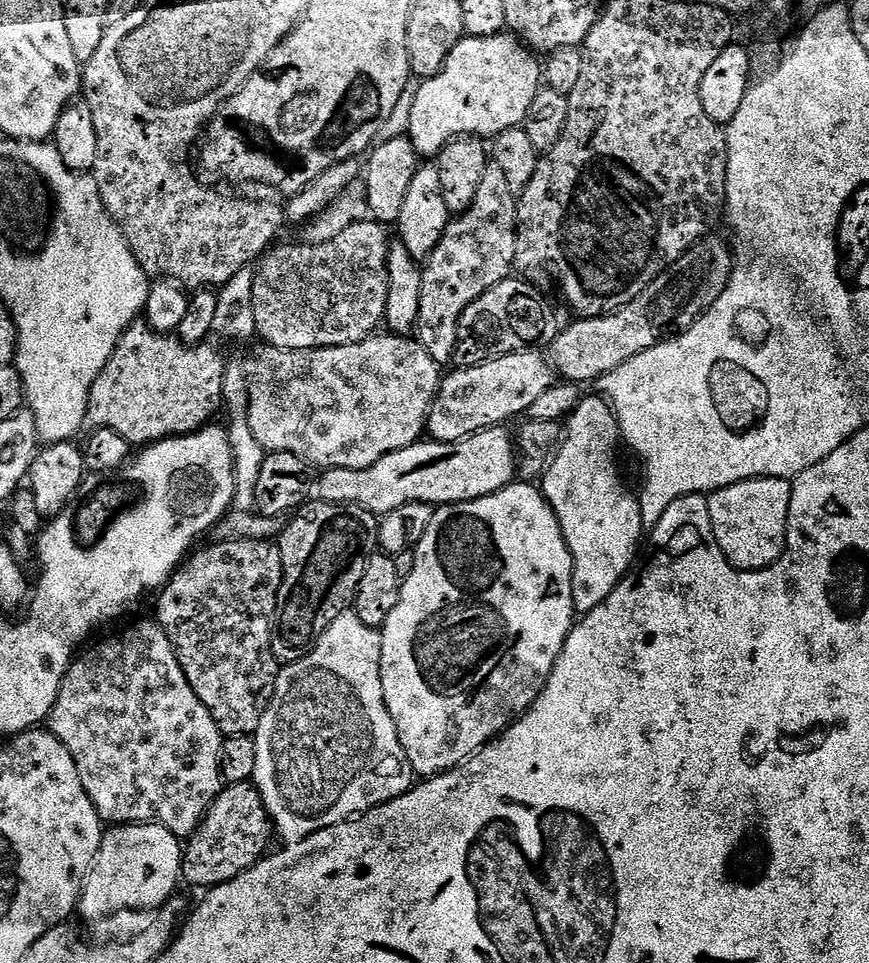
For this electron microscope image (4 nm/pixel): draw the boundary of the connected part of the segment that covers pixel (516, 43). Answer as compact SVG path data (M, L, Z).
M511 34L494 38L462 39L446 60L446 66L434 78L415 89L414 110L410 112L407 137L416 148L417 157L436 158L451 140L461 136L495 138L508 128L518 128L528 119L528 111L542 87L542 64L531 48Z

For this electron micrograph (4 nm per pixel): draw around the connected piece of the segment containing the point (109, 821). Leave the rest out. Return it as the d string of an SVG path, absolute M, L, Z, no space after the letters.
M151 619L148 620L126 629L121 636L116 636L113 640L102 641L97 648L90 649L88 653L85 651L68 668L68 673L64 675L64 681L58 690L58 698L52 707L50 730L64 743L66 750L70 750L70 754L78 766L82 786L86 790L90 802L94 802L94 806L100 811L100 819L105 825L161 824L162 827L169 828L176 836L187 838L196 833L196 827L204 821L204 816L210 810L210 806L220 797L226 787L222 774L222 750L226 737L214 722L210 710L206 710L206 706L198 698L198 694L194 694L194 690L178 662L176 651L172 649L170 638L159 624Z

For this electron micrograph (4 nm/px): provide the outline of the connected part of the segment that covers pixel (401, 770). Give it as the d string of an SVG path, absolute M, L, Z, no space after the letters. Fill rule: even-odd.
M349 610L338 618L334 618L334 622L328 627L326 634L322 634L322 638L316 643L316 649L310 655L285 663L281 667L280 677L276 680L276 693L254 735L258 746L258 766L254 770L252 780L263 798L268 816L272 819L275 835L279 839L281 836L285 845L297 844L310 838L318 830L326 830L330 826L338 826L350 819L362 816L372 808L382 806L386 802L406 794L414 787L412 763L402 746L396 723L386 706L384 697L381 633L377 629L366 626L366 622L362 622L362 618L358 618L358 614L354 610Z

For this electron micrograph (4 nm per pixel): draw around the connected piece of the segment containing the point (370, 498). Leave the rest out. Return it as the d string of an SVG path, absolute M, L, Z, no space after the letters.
M504 426L488 428L453 444L433 439L428 444L417 442L394 454L386 454L374 466L362 470L329 468L318 480L319 499L326 504L350 504L353 508L383 514L410 502L455 506L492 496L517 479L518 448L508 430Z

